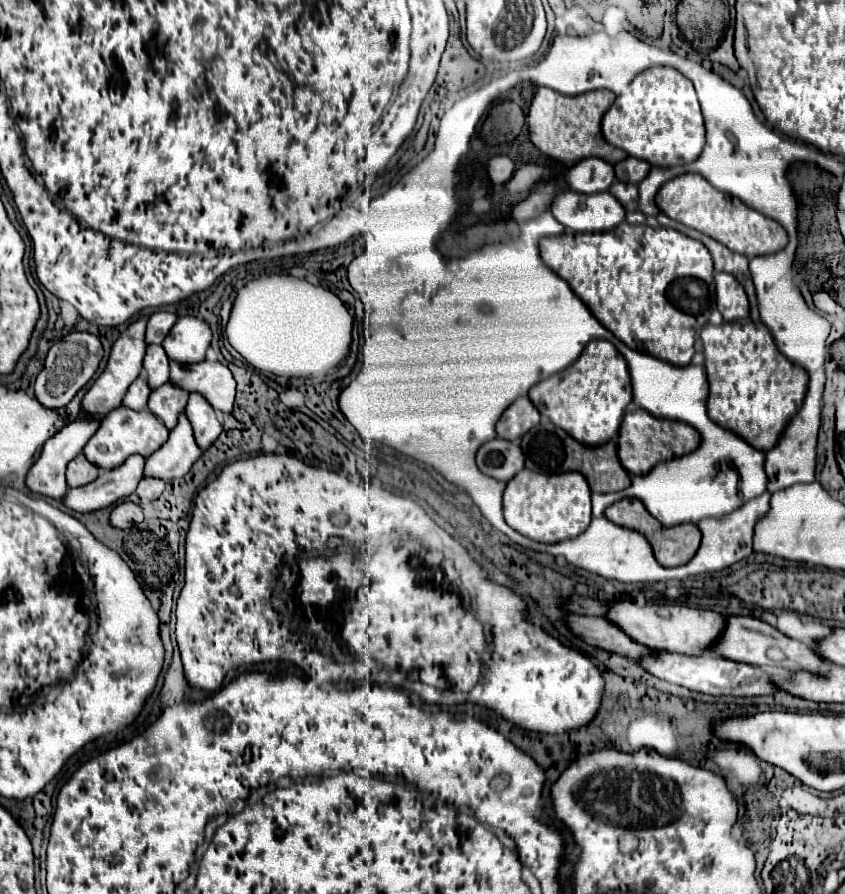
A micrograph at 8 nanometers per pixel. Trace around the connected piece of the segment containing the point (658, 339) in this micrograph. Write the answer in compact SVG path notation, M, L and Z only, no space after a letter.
M620 223L604 233L572 233L540 239L540 257L590 307L594 317L634 351L688 365L696 329L704 327L714 299L714 267L708 249L674 229Z

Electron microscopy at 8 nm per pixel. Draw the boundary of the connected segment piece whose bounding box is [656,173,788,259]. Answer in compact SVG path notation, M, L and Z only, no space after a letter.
M684 173L664 183L656 193L656 205L670 219L680 221L682 225L688 225L700 233L708 233L718 243L726 245L730 251L746 255L748 259L756 255L776 253L788 243L788 235L780 223L750 209L740 199L720 193L700 173Z

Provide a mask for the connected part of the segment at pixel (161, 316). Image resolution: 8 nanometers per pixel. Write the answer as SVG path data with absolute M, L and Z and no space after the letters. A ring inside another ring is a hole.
M156 311L150 319L148 319L148 329L146 329L146 343L148 345L160 345L164 341L164 337L168 335L168 331L172 329L176 321L176 315L166 313L166 311Z

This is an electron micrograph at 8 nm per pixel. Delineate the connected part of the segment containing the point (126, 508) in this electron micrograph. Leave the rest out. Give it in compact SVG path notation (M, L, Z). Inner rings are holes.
M118 503L112 509L110 525L118 527L118 529L130 529L130 527L138 525L142 519L144 519L144 515L142 515L140 505L136 505L136 503Z

